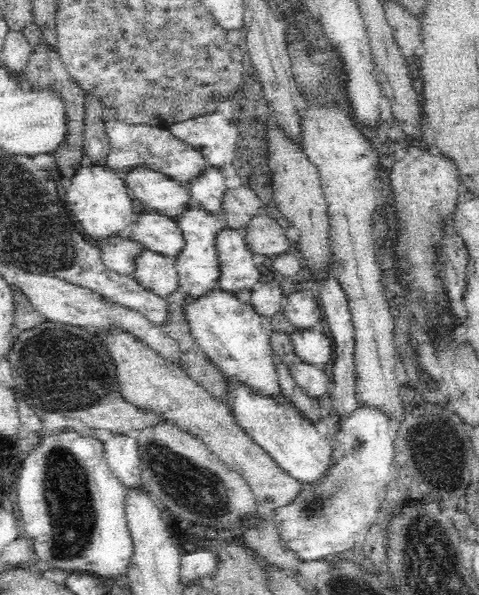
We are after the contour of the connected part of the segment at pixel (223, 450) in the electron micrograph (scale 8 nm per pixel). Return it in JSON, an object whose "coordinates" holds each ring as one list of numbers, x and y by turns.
{"coordinates":[[98,331,98,338,106,344,116,362,116,376,120,392,136,406,160,412,162,419,176,423,183,431,198,437,211,451,233,470,236,470,250,486,258,513,270,513,292,504,304,489,304,483,292,477,241,427,235,411,226,399,216,398,179,365,172,365,138,343,123,331]]}

